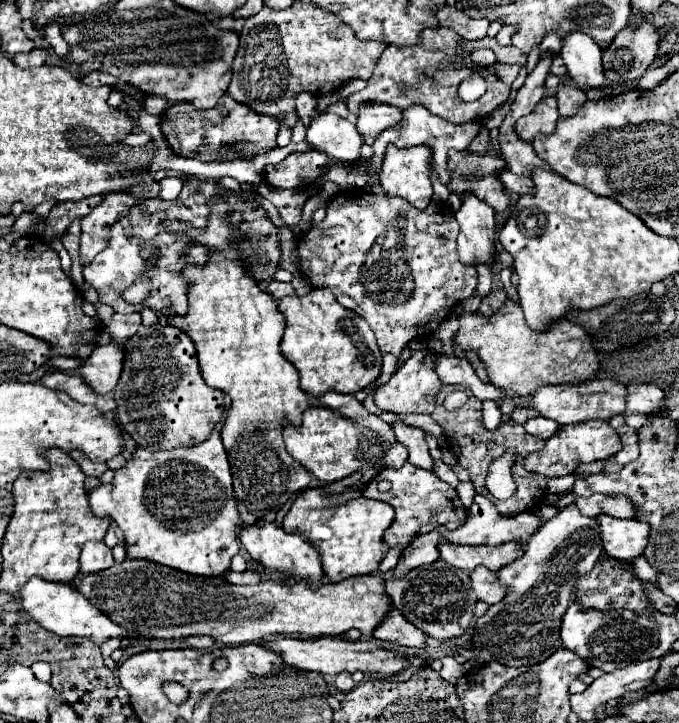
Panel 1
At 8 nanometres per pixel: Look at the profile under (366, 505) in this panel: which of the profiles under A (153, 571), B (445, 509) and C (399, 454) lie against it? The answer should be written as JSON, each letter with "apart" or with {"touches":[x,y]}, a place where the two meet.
{"A":{"touches":[348,578]},"B":{"touches":[388,505]},"C":"apart"}

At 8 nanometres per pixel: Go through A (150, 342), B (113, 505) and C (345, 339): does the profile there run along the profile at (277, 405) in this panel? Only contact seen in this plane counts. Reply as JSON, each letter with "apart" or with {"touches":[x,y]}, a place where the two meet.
{"A":{"touches":[197,358]},"B":{"touches":[228,459]},"C":{"touches":[284,356]}}

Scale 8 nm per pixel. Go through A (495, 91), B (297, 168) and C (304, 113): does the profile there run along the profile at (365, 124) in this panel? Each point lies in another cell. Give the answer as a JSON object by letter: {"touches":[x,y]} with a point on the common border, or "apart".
{"A":{"touches":[379,103]},"B":"apart","C":"apart"}

